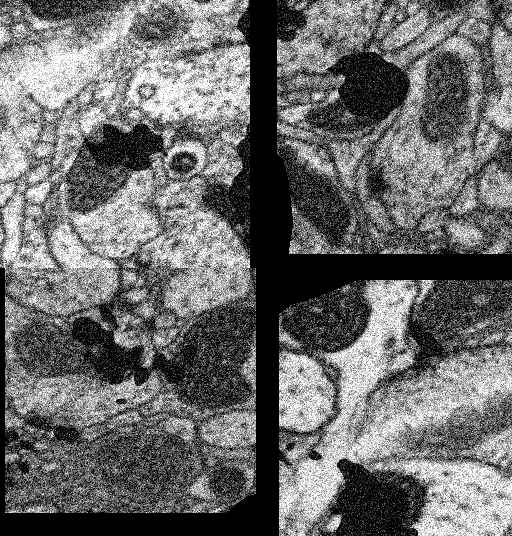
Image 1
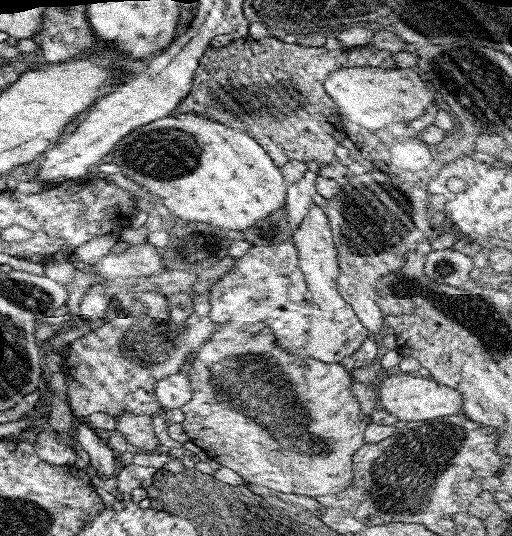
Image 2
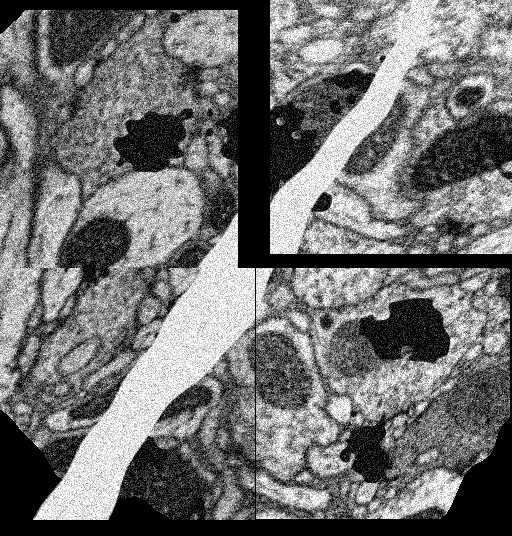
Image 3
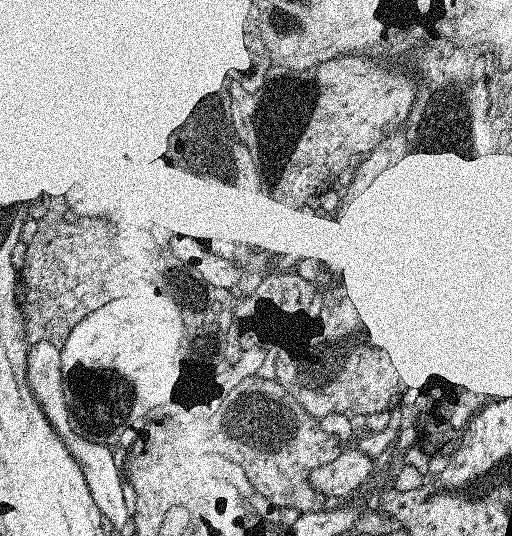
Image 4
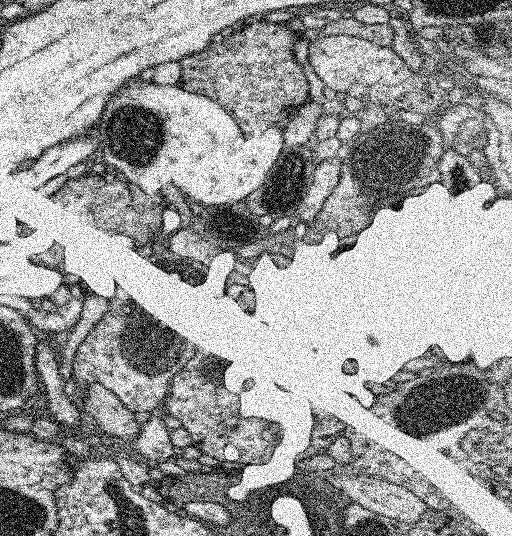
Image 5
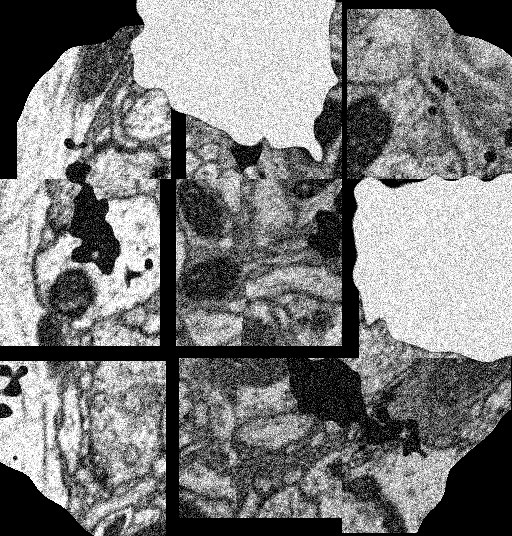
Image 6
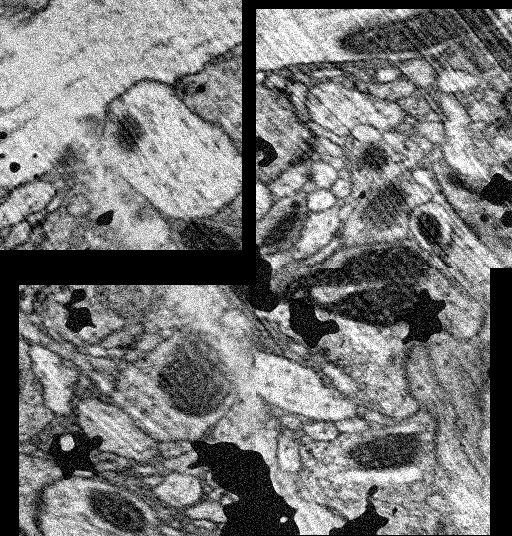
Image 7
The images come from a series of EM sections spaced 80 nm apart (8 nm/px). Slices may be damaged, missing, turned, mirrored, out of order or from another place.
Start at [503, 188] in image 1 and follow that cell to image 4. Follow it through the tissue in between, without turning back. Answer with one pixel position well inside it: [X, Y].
[336, 478]

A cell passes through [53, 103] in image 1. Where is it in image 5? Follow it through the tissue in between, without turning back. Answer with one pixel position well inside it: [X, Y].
[337, 61]

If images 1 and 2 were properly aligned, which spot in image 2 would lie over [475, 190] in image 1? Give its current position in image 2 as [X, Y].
[128, 432]

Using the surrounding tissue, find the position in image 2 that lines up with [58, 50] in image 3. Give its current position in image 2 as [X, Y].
[259, 1]

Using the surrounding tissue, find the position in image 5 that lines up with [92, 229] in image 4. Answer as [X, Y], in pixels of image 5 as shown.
[305, 76]

